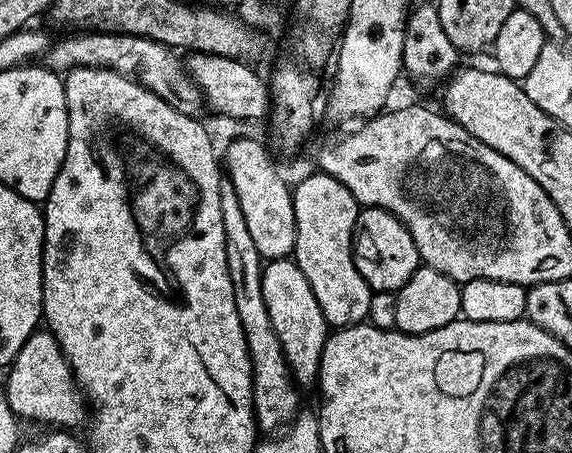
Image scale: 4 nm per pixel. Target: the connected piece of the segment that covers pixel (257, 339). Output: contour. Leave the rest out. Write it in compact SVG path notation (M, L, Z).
M224 182L220 186L222 202L222 230L226 230L226 266L230 270L230 282L234 282L234 306L238 306L238 318L246 338L248 353L252 359L252 401L256 411L256 427L261 433L272 434L291 424L301 411L298 385L292 379L278 334L270 326L270 314L266 314L266 302L262 298L262 274L264 264L258 249L250 238L246 218L242 218L242 206L238 206L235 187Z

